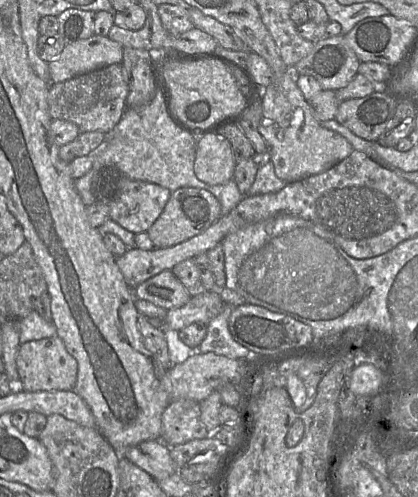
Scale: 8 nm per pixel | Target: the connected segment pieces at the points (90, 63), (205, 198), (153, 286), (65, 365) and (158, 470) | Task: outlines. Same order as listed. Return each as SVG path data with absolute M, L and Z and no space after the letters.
M93 34L89 38L66 44L58 57L49 63L53 83L61 83L99 68L122 63L123 46L108 36Z
M182 187L173 191L162 213L147 231L158 248L168 248L200 235L222 216L221 205L207 190Z
M165 270L134 289L135 298L147 300L166 310L180 308L191 298L171 270Z
M57 336L31 340L19 346L16 356L18 386L27 392L74 390L77 382L78 363L67 351L63 341Z
M148 440L123 451L123 456L151 475L156 481L178 472L170 456L170 446L162 440Z

